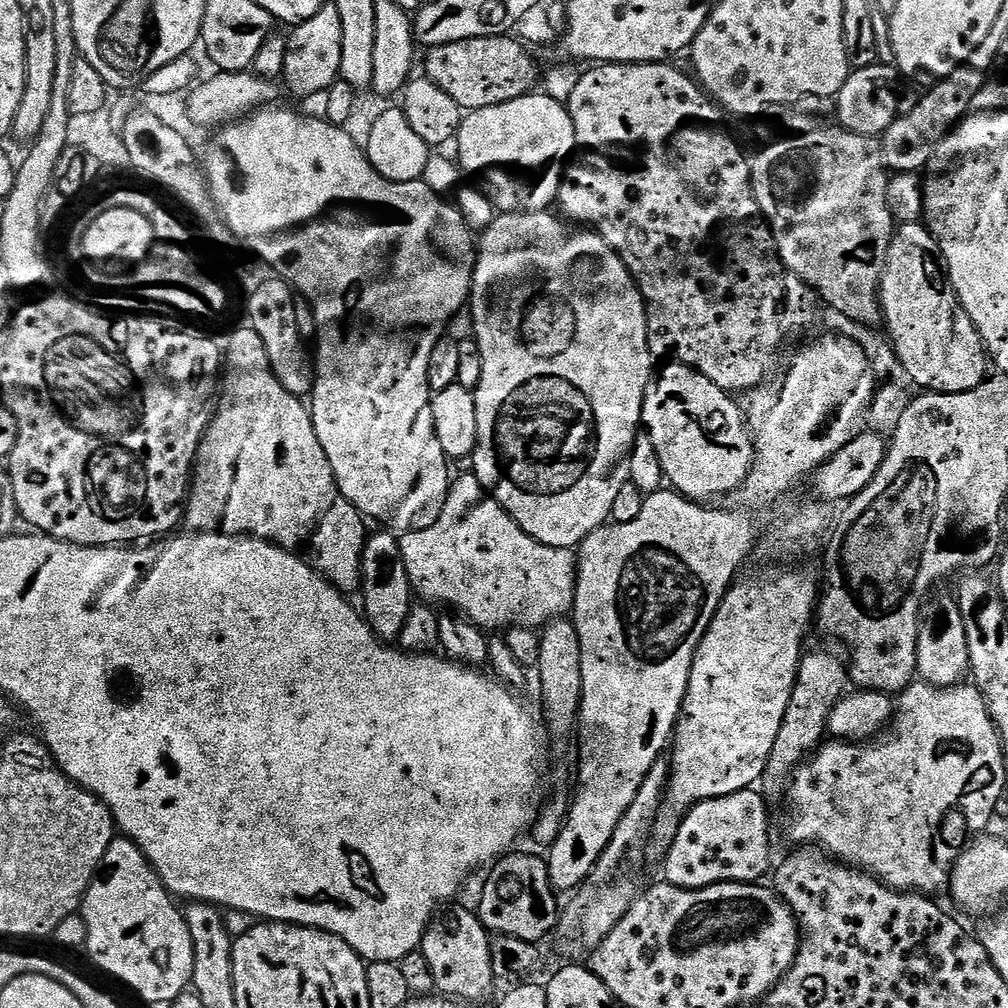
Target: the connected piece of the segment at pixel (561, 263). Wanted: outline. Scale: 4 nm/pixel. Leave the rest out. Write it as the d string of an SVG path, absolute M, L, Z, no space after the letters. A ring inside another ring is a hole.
M548 210L505 212L497 215L478 240L470 307L474 318L474 339L482 354L482 378L474 389L478 406L478 442L472 451L470 465L485 493L498 501L530 538L546 546L575 549L590 533L609 523L618 490L622 490L626 482L624 471L636 433L642 428L640 415L648 383L654 375L654 357L648 345L648 305L620 255L591 228L577 226L552 214Z

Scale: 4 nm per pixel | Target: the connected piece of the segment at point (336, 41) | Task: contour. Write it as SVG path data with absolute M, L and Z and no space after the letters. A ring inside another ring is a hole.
M326 2L323 4L322 7L318 10L318 14L314 14L314 18L306 18L305 20L302 21L302 23L295 25L291 29L292 36L289 35L287 37L287 42L288 45L286 46L286 62L284 63L284 70L282 73L282 80L283 83L286 85L288 83L288 88L290 91L293 92L294 95L296 96L316 96L319 94L324 94L328 91L330 87L332 87L335 82L337 82L338 77L340 75L340 66L341 66L341 56L342 56L342 22L341 19L338 18L338 10L336 9L335 6L331 2Z

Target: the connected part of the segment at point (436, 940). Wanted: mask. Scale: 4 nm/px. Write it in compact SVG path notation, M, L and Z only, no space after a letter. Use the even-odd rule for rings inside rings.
M451 908L444 910L449 912L441 911L428 925L419 951L423 952L426 962L430 962L439 995L461 1002L480 1000L494 985L490 933L473 909L471 912L468 908Z

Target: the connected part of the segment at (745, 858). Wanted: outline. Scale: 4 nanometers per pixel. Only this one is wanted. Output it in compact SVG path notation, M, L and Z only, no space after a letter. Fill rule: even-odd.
M747 788L734 794L726 794L722 798L699 801L688 809L678 826L674 842L663 853L663 879L679 888L763 881L763 876L767 872L769 875L770 865L773 863L772 836L768 833L765 797L757 792Z

